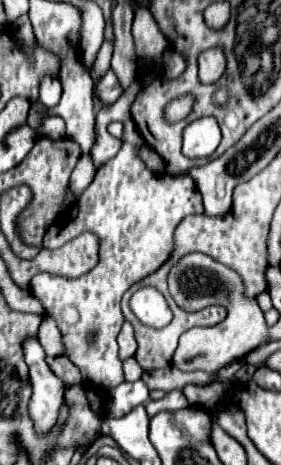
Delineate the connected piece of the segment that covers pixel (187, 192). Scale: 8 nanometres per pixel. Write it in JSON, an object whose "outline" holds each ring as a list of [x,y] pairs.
{"outline":[[[134,121],[124,123],[122,141],[124,145],[120,153],[100,165],[92,185],[74,205],[56,217],[44,237],[44,247],[56,249],[82,235],[86,225],[86,229],[98,235],[102,243],[98,265],[76,279],[38,273],[30,281],[30,291],[42,301],[46,313],[56,319],[70,361],[80,369],[88,385],[106,391],[124,383],[117,343],[120,327],[124,323],[120,309],[122,295],[132,283],[156,271],[170,257],[172,233],[176,225],[186,215],[204,213],[202,195],[190,175],[154,175],[136,157],[134,151],[144,141]]]}

